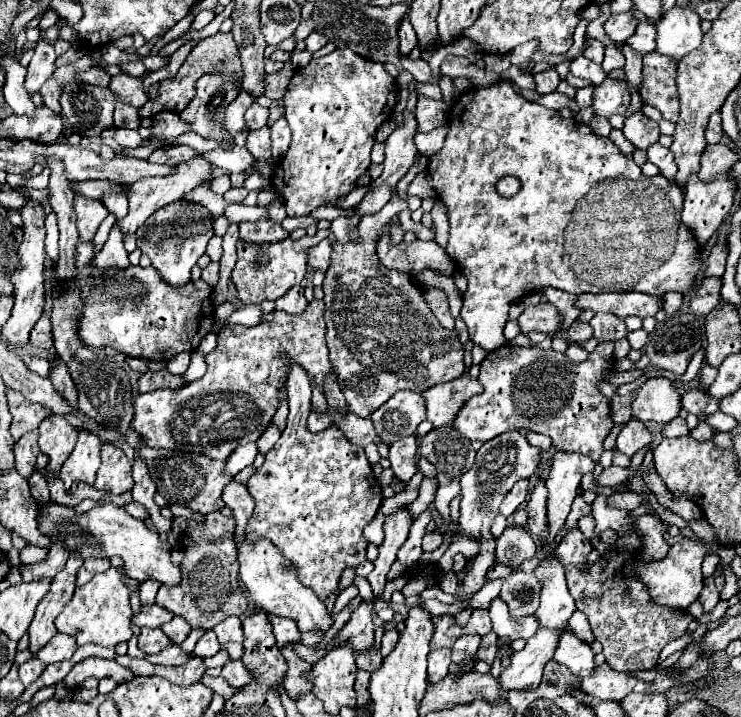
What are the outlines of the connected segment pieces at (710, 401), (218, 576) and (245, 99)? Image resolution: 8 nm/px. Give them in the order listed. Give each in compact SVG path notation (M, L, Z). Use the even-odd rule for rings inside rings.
M691 388L683 394L683 400L681 400L681 406L683 410L687 410L689 414L715 414L719 410L719 400L713 398L707 390L703 388Z
M221 512L207 514L207 520L201 524L191 520L181 546L185 552L185 560L181 564L183 580L177 588L161 586L157 592L157 604L165 606L175 616L185 618L191 628L211 630L227 616L243 616L249 608L249 600L243 596L243 588L239 588L239 562L237 548L233 544L233 532L235 518L223 516Z
M241 88L239 96L229 104L229 108L227 108L227 112L225 112L225 122L223 122L223 126L225 126L225 130L227 130L231 136L235 136L237 132L245 130L243 114L245 114L245 110L247 110L253 102L255 102L253 96L251 96L247 90Z

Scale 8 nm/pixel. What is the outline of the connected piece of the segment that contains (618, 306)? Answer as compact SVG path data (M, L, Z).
M615 292L615 294L585 294L577 298L577 306L593 312L613 312L621 318L627 316L655 316L663 310L663 300L641 292Z

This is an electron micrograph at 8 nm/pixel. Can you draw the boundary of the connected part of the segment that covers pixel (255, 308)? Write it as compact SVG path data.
M242 305L239 310L235 310L225 324L243 324L243 326L255 326L259 324L263 316L263 310L260 305Z

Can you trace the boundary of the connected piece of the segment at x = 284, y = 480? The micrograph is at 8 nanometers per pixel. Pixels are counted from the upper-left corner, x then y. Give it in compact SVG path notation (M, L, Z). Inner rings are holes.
M289 368L287 396L289 396L287 428L277 440L277 444L267 452L263 466L257 468L257 472L247 482L247 490L255 500L255 512L247 524L247 540L261 538L271 540L281 550L285 560L297 568L297 578L301 580L301 584L311 588L319 596L319 600L325 600L331 592L337 590L341 574L347 566L355 568L361 562L365 562L367 540L363 536L363 528L377 514L383 496L381 486L371 470L371 464L367 462L363 448L351 444L343 436L343 432L333 426L317 434L309 432L307 416L311 384L303 368Z

